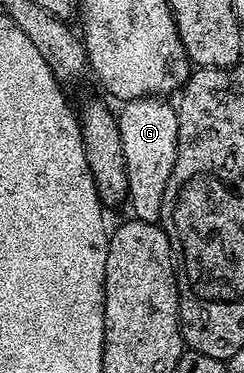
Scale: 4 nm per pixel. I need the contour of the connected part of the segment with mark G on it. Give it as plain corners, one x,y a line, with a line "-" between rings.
140,97
125,102
117,114
122,135
122,155
126,159
128,201
132,205
131,216
137,221
157,223
162,211
162,199
166,183
170,183
170,171
174,171
174,159
178,159
178,127
176,109
160,97

